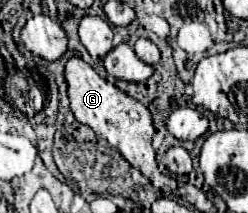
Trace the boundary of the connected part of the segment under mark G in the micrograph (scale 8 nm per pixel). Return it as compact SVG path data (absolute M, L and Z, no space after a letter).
M74 56L66 62L66 82L68 82L68 98L70 98L70 108L72 114L76 116L78 122L90 126L98 136L106 138L110 146L118 148L120 154L134 166L138 168L158 190L162 192L176 192L176 180L164 176L158 170L156 158L154 158L154 148L152 148L152 114L150 110L128 96L126 92L118 90L114 84L98 76L98 72L86 64L82 58Z

